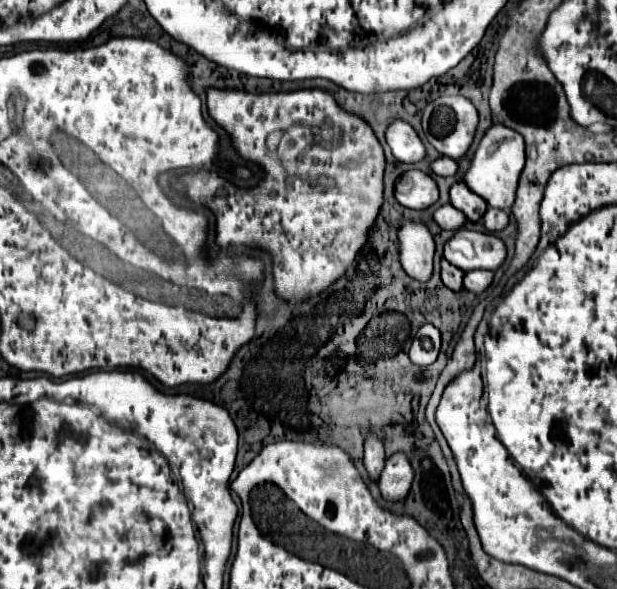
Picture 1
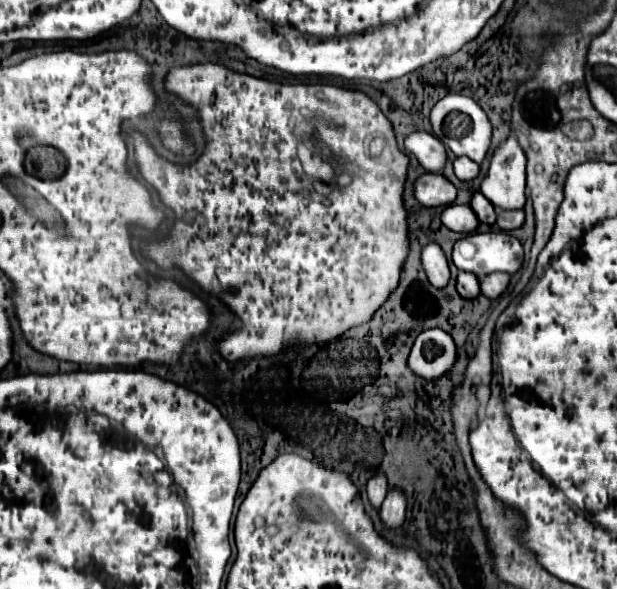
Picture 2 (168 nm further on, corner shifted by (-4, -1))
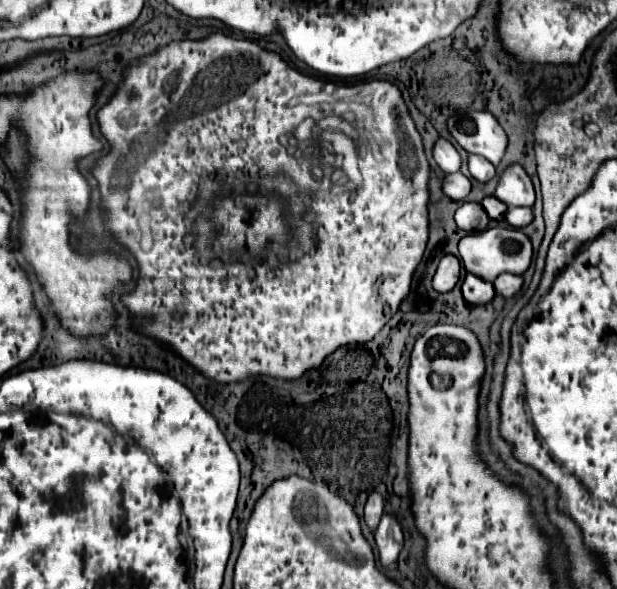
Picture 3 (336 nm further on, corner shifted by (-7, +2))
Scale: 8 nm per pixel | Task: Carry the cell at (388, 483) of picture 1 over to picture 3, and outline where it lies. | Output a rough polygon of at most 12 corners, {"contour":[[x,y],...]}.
{"contour":[[393,514],[375,530],[381,564],[391,566],[403,548],[403,532]]}

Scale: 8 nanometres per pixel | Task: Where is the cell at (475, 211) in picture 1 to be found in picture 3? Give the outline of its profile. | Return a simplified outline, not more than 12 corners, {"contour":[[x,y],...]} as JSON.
{"contour":[[495,196],[483,198],[485,208],[491,220],[503,220],[505,206]]}

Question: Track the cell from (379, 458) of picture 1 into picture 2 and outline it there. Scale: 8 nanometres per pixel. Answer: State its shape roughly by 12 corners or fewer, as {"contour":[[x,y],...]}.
{"contour":[[384,475],[368,481],[368,499],[372,507],[380,507],[388,493]]}

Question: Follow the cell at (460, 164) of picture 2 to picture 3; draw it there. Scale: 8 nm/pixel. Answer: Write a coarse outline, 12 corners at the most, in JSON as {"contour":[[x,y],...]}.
{"contour":[[471,154],[467,166],[471,176],[487,182],[495,176],[495,166]]}

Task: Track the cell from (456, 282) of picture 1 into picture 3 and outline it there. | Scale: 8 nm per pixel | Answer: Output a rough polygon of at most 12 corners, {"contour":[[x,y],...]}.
{"contour":[[465,276],[461,290],[469,304],[487,304],[495,296],[491,282]]}

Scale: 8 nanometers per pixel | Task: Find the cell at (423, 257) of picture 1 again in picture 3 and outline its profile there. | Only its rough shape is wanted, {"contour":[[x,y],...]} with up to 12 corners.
{"contour":[[443,256],[433,290],[451,292],[459,280],[459,260]]}

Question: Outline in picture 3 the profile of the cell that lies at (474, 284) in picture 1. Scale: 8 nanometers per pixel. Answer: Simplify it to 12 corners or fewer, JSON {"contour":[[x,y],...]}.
{"contour":[[501,274],[493,282],[495,292],[511,298],[523,284],[521,276]]}

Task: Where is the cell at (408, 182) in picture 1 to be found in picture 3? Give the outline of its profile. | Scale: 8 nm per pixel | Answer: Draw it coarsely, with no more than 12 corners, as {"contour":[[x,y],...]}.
{"contour":[[461,172],[447,174],[441,188],[447,198],[461,202],[471,182]]}

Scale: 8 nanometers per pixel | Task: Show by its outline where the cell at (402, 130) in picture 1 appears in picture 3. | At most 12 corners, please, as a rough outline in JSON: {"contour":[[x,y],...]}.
{"contour":[[439,138],[433,158],[443,172],[457,172],[461,156],[451,142]]}

